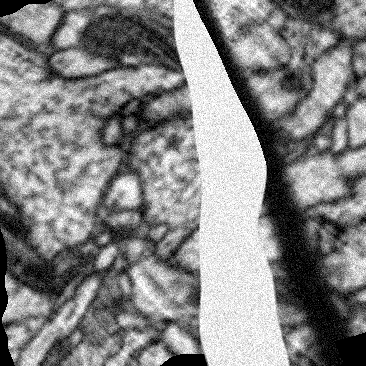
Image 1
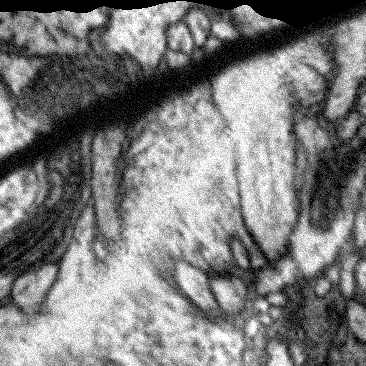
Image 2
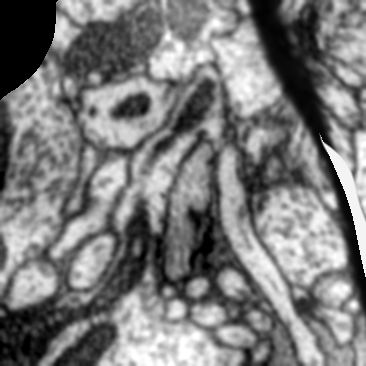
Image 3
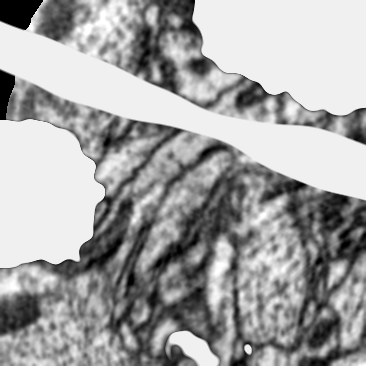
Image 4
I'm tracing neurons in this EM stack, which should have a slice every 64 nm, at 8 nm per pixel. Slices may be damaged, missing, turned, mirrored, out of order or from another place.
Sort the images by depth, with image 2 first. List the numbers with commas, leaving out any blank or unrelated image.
2, 1, 4, 3

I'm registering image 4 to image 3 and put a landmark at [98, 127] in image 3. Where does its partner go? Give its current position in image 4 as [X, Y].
[157, 68]

